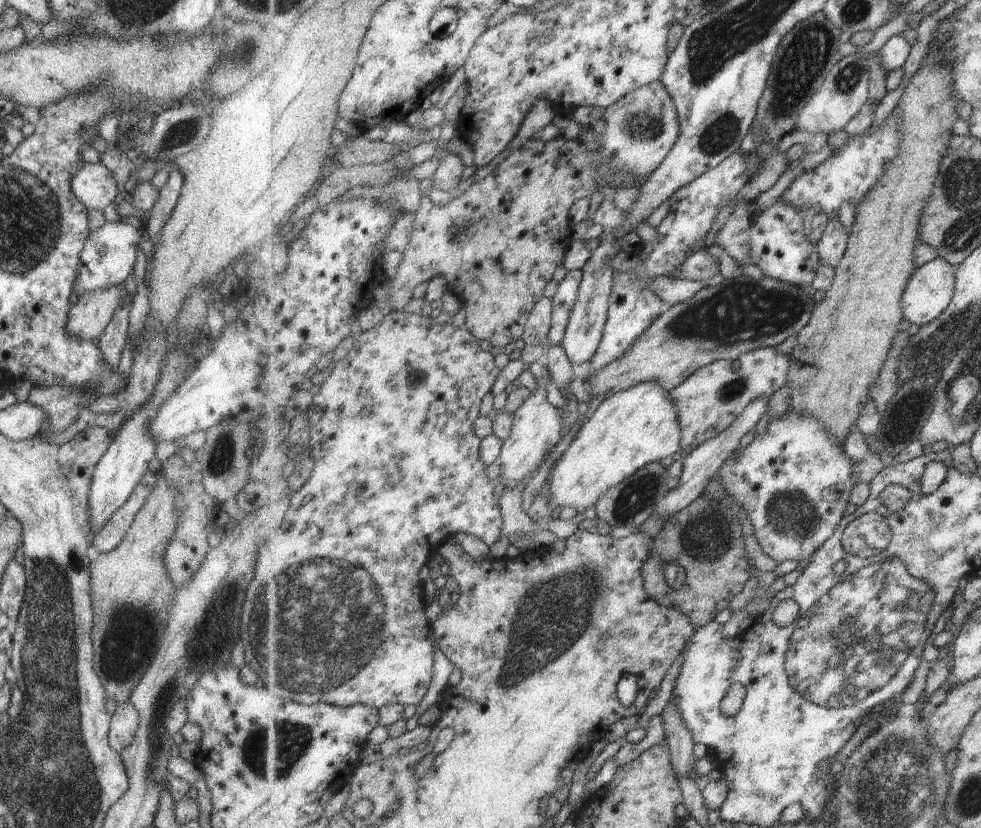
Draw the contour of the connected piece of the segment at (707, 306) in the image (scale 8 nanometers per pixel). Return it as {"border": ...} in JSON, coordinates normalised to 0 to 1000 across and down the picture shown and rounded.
{"border":[[[754,332],[737,337],[716,348],[708,359],[685,368],[673,379],[648,414],[630,434],[602,453],[596,461],[596,472],[601,482],[615,478],[616,483],[630,473],[641,471],[655,463],[668,463],[679,472],[685,472],[696,464],[710,447],[732,435],[751,435],[755,429],[775,420],[789,421],[800,413],[804,406],[814,403],[815,399],[825,391],[829,376],[837,357],[829,348],[820,349],[807,343],[776,332],[776,337],[768,337]]]}

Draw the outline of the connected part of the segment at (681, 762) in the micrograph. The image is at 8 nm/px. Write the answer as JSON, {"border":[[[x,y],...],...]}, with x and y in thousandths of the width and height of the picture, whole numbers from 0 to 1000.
{"border":[[[682,848],[674,862],[680,885],[680,900],[684,908],[685,928],[689,938],[702,938],[708,923],[713,902],[703,882],[697,876],[691,857]]]}

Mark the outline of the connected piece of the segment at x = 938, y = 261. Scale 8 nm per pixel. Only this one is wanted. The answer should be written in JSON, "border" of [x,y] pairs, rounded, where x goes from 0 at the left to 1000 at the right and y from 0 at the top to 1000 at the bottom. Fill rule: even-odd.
{"border":[[[958,309],[935,324],[929,332],[919,357],[922,384],[937,395],[955,386],[965,374],[967,367],[970,366],[975,347],[973,324]]]}

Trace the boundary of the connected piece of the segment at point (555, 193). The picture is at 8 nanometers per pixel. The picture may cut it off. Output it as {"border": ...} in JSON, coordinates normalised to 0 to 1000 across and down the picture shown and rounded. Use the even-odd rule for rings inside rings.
{"border":[[[570,164],[556,171],[554,181],[550,185],[544,186],[540,181],[533,181],[532,184],[523,181],[497,214],[482,221],[473,233],[464,238],[456,246],[443,249],[436,238],[429,239],[429,248],[421,267],[418,292],[413,302],[411,302],[412,310],[410,318],[407,320],[405,331],[399,337],[401,344],[399,360],[400,368],[402,370],[399,374],[410,374],[410,372],[413,372],[413,370],[417,367],[417,362],[423,359],[422,348],[425,348],[428,343],[435,343],[443,335],[454,335],[457,338],[458,349],[464,355],[467,355],[472,362],[473,372],[475,373],[475,389],[472,391],[472,396],[480,400],[488,411],[496,411],[496,413],[499,413],[503,418],[507,418],[507,420],[513,420],[521,414],[531,417],[533,412],[532,406],[534,405],[534,399],[536,397],[536,391],[542,374],[549,362],[554,360],[558,343],[560,343],[560,341],[564,338],[564,333],[566,333],[566,326],[568,326],[572,319],[575,319],[575,312],[580,301],[582,274],[584,273],[582,263],[580,262],[580,254],[582,254],[582,249],[584,249],[590,239],[596,239],[596,237],[600,238],[608,229],[607,213],[604,213],[604,203],[607,203],[607,199],[611,199],[610,205],[615,216],[614,221],[619,222],[617,225],[624,225],[627,228],[637,226],[637,222],[649,222],[651,225],[661,216],[660,214],[653,216],[652,214],[645,214],[644,211],[633,209],[626,202],[624,213],[623,196],[616,193],[613,179],[610,178],[609,181],[603,185],[596,181],[594,174],[590,178],[590,174],[592,174],[592,171],[588,167],[576,168]]]}

